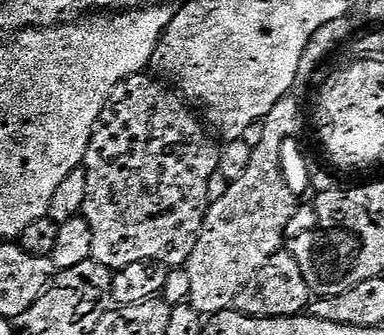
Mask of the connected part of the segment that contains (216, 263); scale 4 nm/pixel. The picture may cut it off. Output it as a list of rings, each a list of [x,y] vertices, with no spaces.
[[[297,95],[280,99],[262,121],[261,144],[272,145],[272,160],[253,154],[241,180],[227,185],[224,197],[211,203],[196,249],[186,265],[190,284],[189,303],[202,316],[227,311],[235,298],[260,269],[285,245],[285,230],[298,211],[297,197],[288,188],[279,166],[282,146],[289,138],[297,139],[304,120]]]

